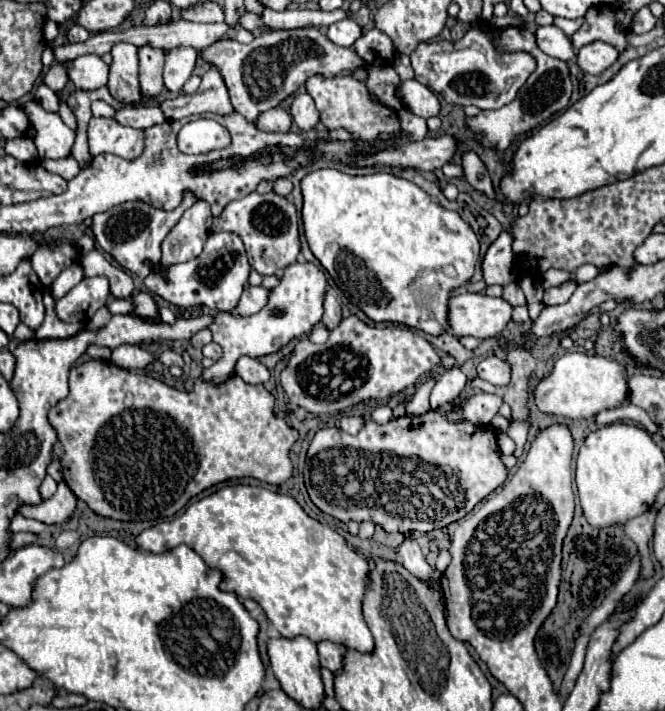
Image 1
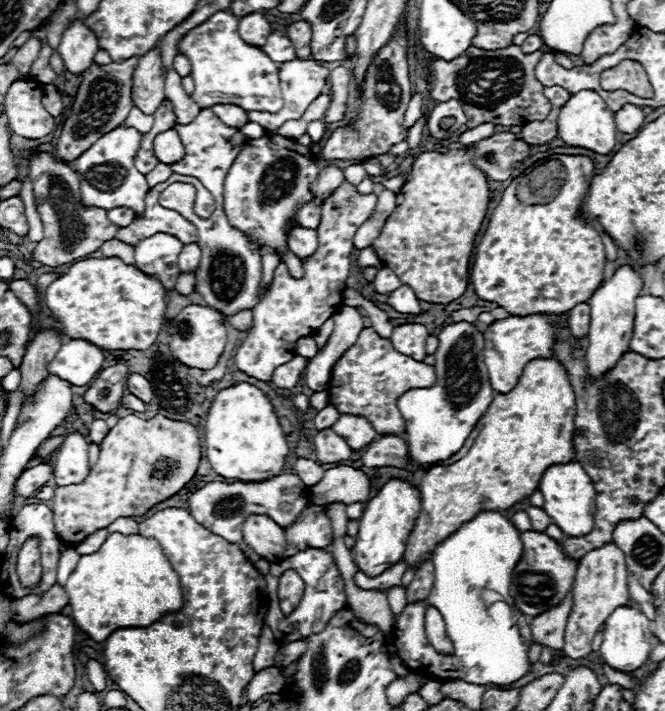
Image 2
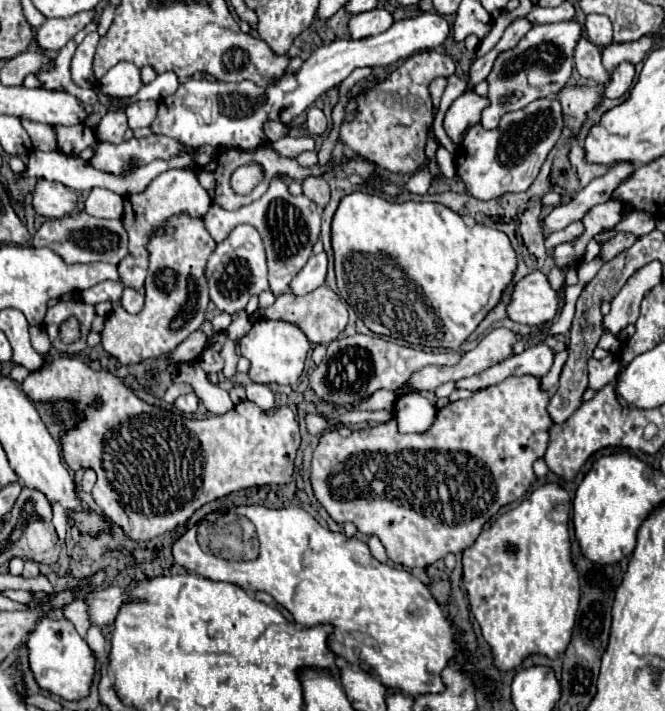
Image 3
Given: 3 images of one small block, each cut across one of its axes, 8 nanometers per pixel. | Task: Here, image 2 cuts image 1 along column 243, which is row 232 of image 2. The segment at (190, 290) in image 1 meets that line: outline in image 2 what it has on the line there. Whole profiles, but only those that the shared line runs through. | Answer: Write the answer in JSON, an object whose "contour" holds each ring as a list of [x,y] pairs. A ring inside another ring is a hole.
{"contour":[[[266,132],[260,140],[244,140],[238,160],[232,164],[224,182],[224,210],[234,228],[244,232],[252,242],[268,252],[278,252],[284,260],[288,248],[288,220],[296,220],[296,212],[314,200],[310,186],[320,174],[320,160],[308,146],[296,140]]]}

